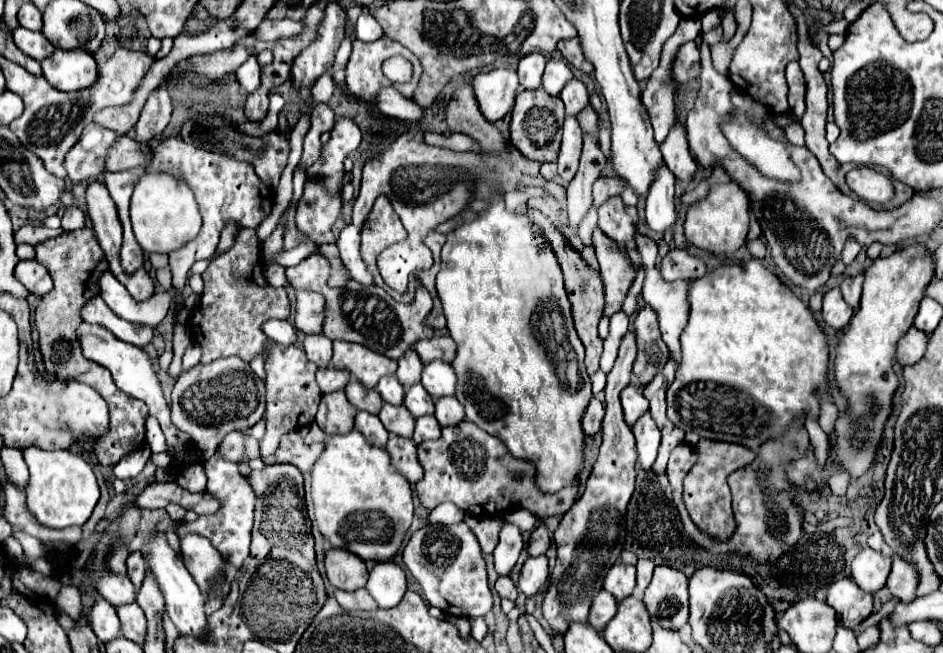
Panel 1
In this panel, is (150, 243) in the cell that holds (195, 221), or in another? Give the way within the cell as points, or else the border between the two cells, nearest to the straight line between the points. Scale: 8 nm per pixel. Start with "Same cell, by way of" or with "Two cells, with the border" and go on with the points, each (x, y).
Same cell, by way of (168, 224)

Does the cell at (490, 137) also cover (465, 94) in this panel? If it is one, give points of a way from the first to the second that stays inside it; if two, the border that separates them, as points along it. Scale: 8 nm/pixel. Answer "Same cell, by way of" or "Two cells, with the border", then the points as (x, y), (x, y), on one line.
Same cell, by way of (486, 129)

